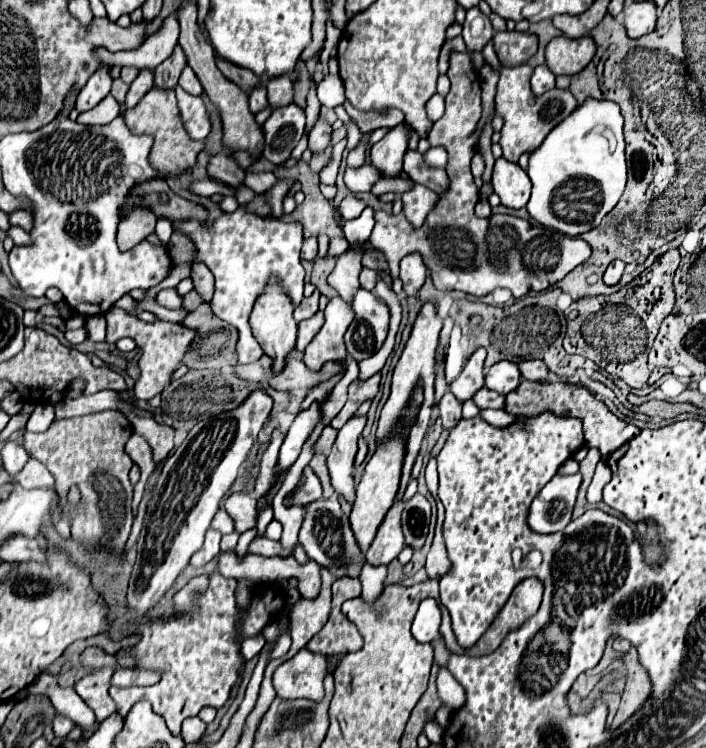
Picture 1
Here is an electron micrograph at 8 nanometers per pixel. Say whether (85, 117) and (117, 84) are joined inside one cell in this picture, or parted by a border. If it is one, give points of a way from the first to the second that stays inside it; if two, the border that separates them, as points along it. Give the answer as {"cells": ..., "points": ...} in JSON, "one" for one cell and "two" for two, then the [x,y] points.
{"cells":"two","points":[[109,94],[113,95],[115,99],[119,101],[122,112],[120,115]]}

